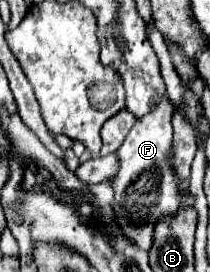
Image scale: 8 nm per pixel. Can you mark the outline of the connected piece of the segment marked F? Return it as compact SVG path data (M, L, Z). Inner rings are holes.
M161 97L153 113L135 121L133 129L129 131L123 145L115 153L119 159L119 171L111 179L113 191L115 191L115 197L111 201L115 223L133 245L137 245L147 253L153 245L155 225L161 219L175 217L181 203L179 181L175 177L173 165L169 163L171 145L173 145L171 113L173 113L173 105L169 103L167 97Z

